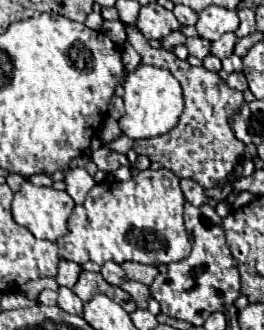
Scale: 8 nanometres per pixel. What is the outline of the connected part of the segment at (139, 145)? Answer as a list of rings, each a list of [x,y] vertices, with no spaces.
[[[127,28],[127,42],[139,52],[143,64],[159,66],[169,70],[183,88],[183,100],[185,110],[179,118],[177,126],[167,136],[157,136],[149,140],[135,140],[133,150],[137,154],[147,156],[151,162],[161,164],[163,168],[173,170],[179,178],[191,178],[199,182],[203,188],[215,188],[233,182],[233,170],[243,160],[245,144],[239,142],[231,130],[231,114],[239,112],[239,108],[245,104],[243,94],[229,88],[225,80],[221,80],[219,74],[205,70],[203,66],[191,66],[187,60],[179,60],[171,50],[153,50],[143,34],[135,28]]]

